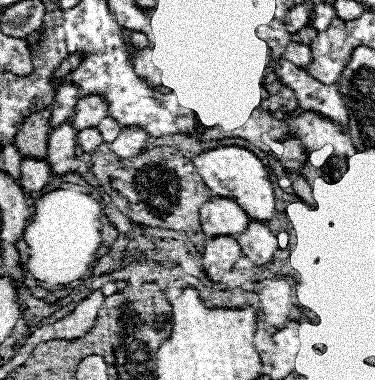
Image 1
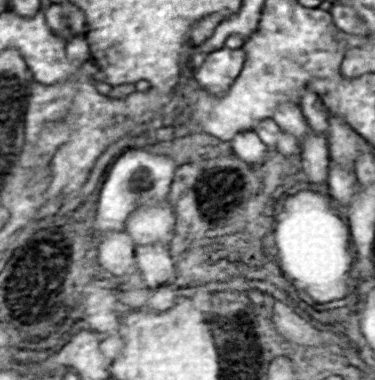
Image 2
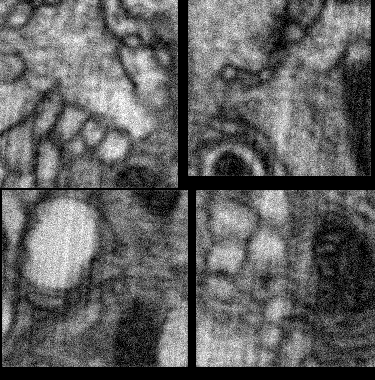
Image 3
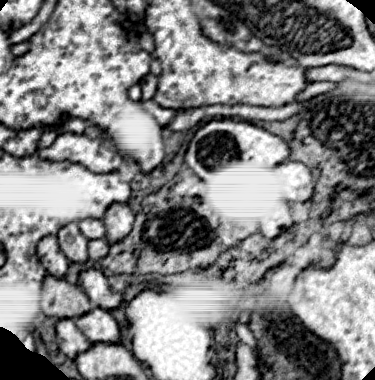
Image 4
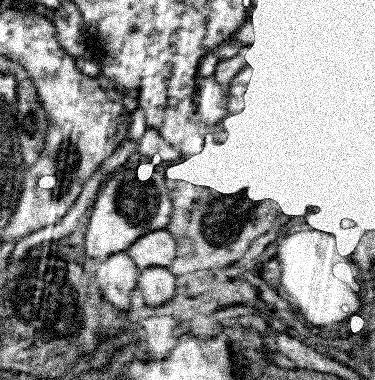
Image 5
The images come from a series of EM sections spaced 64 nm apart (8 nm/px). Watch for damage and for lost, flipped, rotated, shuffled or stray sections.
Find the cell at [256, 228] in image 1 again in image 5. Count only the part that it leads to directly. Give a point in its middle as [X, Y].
[116, 276]

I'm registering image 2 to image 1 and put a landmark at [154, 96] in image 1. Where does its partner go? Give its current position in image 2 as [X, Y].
[220, 96]

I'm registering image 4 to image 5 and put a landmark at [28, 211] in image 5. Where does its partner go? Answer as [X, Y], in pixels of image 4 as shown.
[299, 76]

